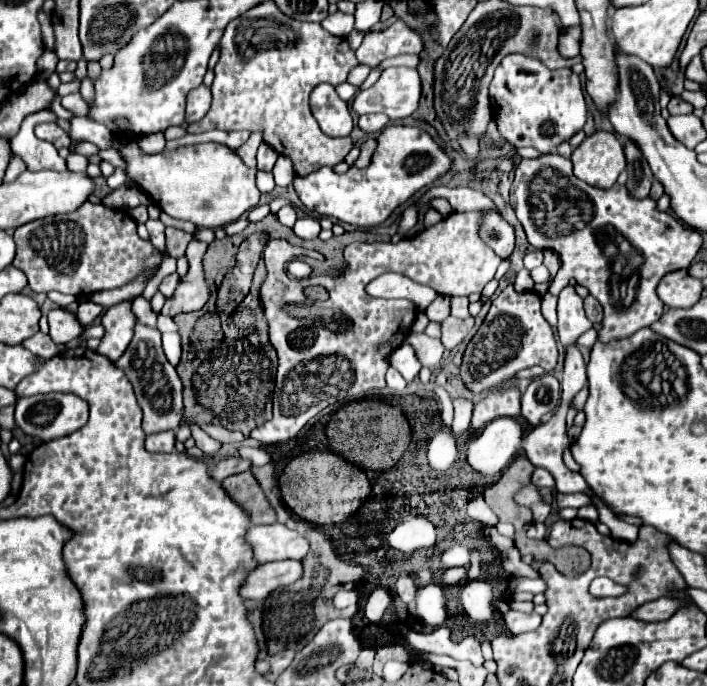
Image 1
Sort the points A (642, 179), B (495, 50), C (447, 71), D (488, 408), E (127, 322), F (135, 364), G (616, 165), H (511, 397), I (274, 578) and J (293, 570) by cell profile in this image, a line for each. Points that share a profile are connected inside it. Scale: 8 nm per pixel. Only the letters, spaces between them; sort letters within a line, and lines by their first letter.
A
B C
D H
E
F
G
I J

